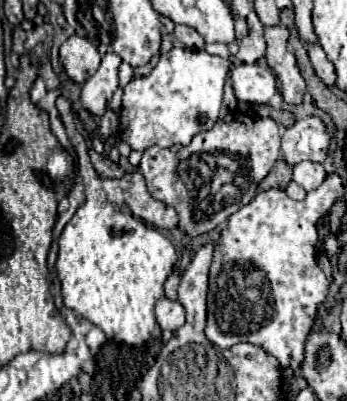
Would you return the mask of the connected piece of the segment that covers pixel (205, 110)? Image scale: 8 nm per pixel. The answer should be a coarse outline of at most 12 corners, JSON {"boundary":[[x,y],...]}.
{"boundary":[[172,48],[124,88],[134,150],[216,124],[230,60]]}

